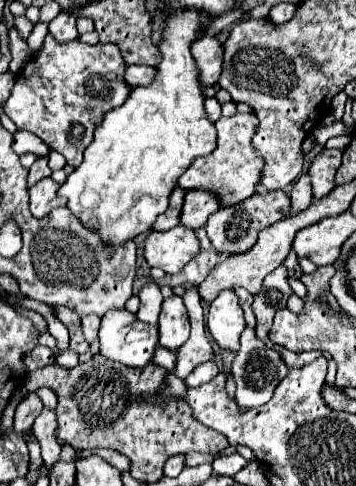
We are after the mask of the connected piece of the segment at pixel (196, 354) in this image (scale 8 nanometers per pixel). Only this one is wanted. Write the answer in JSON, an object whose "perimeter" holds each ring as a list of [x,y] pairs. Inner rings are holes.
{"perimeter":[[[189,289],[183,295],[187,313],[189,313],[189,321],[191,321],[191,337],[179,347],[175,349],[175,375],[181,379],[187,379],[189,373],[193,373],[193,369],[205,361],[213,361],[213,347],[211,341],[207,337],[205,331],[205,311],[203,311],[203,303],[199,299],[197,289]]]}

